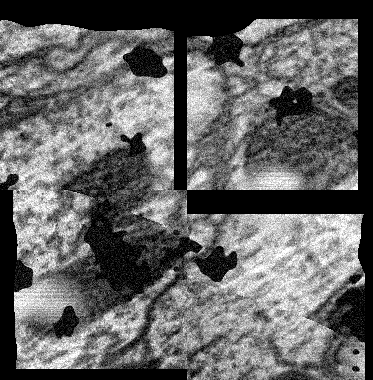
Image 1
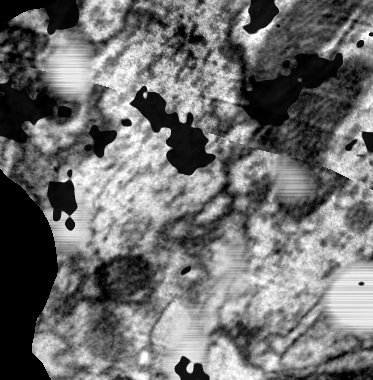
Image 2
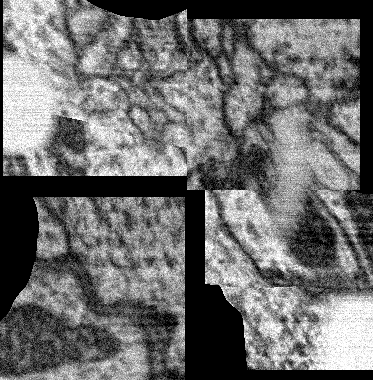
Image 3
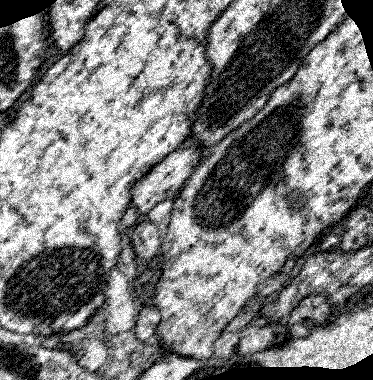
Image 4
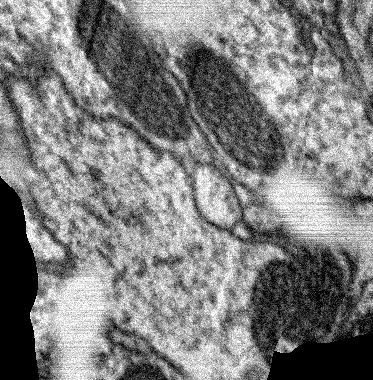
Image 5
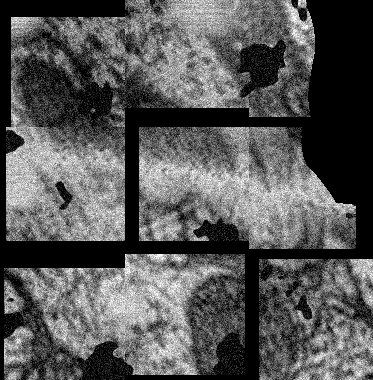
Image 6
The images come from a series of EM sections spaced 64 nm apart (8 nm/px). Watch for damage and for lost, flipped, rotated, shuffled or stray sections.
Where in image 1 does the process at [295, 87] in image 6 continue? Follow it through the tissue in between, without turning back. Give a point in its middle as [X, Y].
[59, 58]

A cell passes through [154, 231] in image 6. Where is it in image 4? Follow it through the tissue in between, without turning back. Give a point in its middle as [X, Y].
[165, 180]

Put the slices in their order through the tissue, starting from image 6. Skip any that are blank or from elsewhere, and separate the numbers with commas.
6, 1, 5, 4, 2, 3

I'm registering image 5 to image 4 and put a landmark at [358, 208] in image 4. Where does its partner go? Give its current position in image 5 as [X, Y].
[290, 3]

